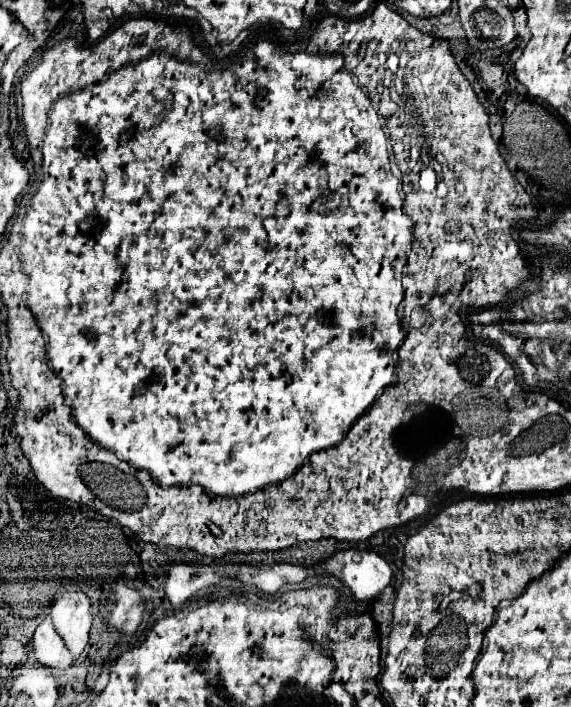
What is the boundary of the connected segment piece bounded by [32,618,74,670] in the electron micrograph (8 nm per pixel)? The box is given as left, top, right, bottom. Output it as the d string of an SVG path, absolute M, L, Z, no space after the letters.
M44 618L42 624L36 628L34 638L32 638L32 646L34 646L36 660L44 666L64 670L74 662L72 652L68 652L64 640L60 640L60 634L54 632L50 618Z

